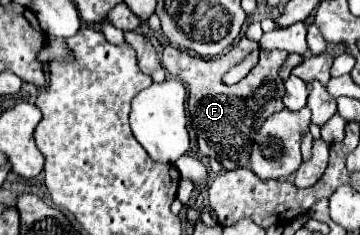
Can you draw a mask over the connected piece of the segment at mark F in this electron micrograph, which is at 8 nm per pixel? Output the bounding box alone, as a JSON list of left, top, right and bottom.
[161,37,289,169]

